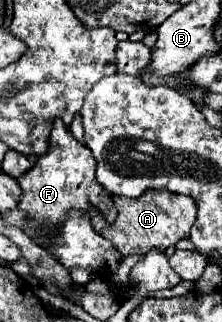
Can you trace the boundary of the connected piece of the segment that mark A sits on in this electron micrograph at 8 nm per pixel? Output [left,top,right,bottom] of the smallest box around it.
[91,190,197,256]

